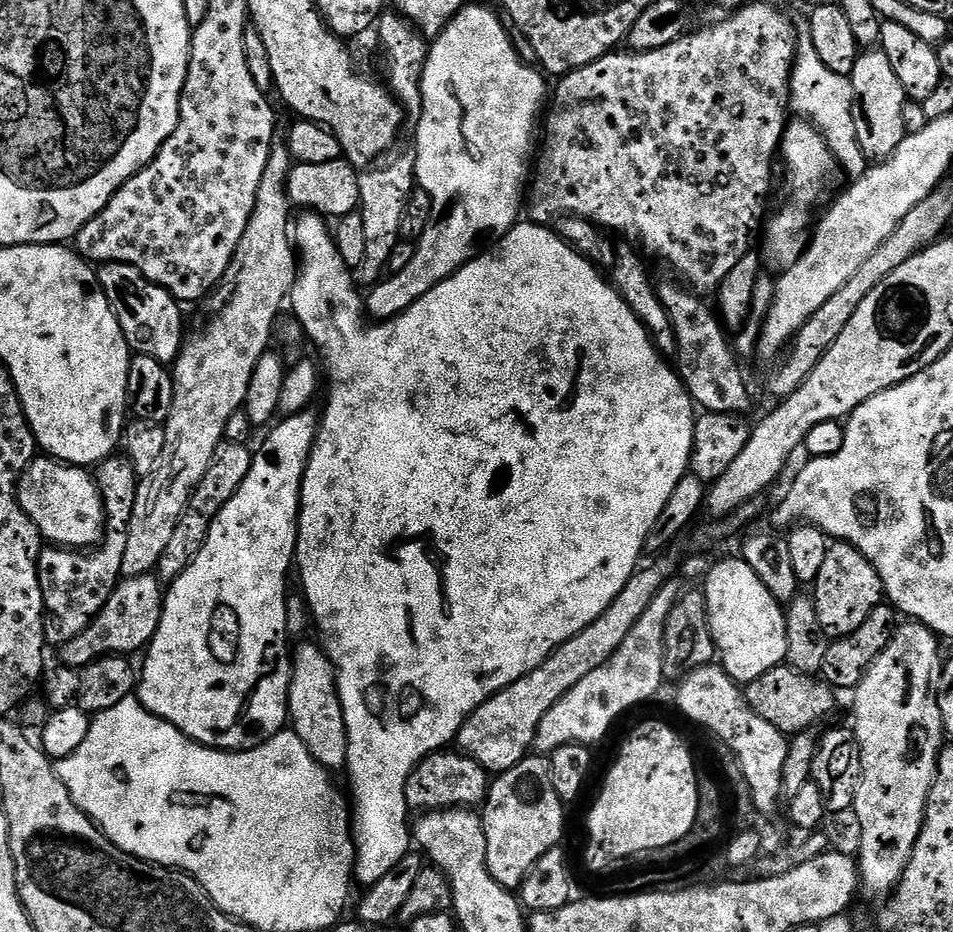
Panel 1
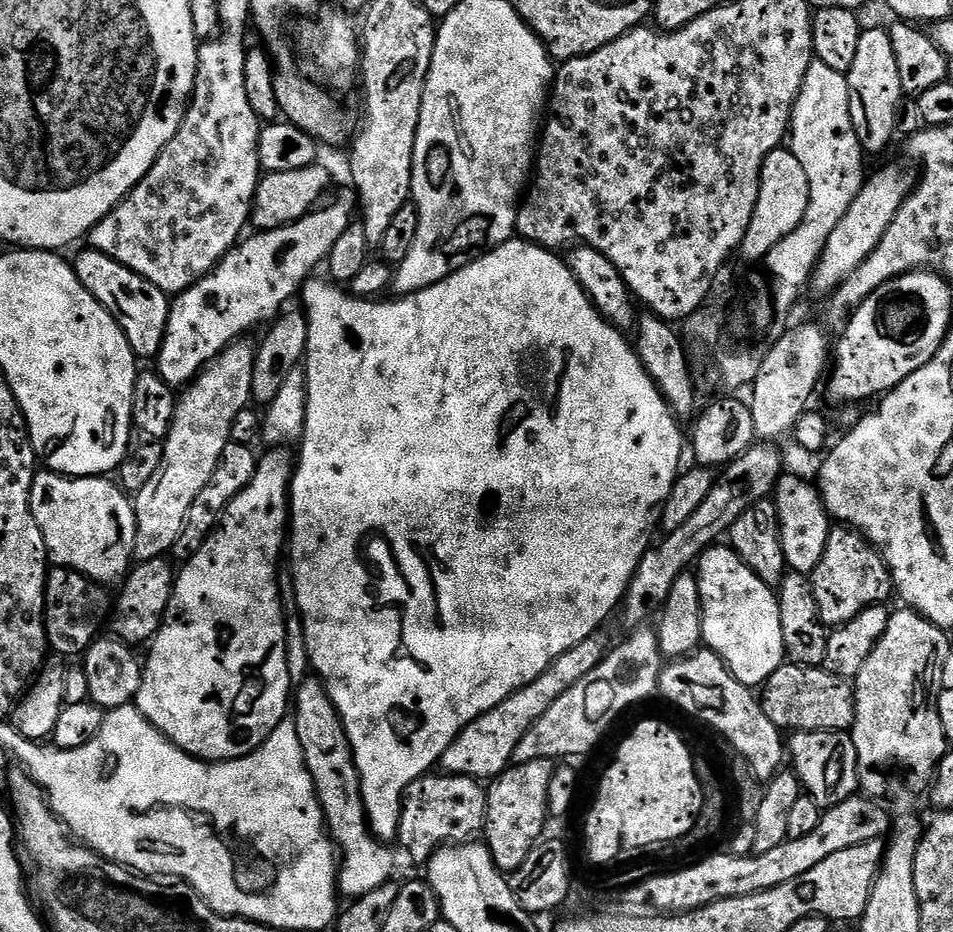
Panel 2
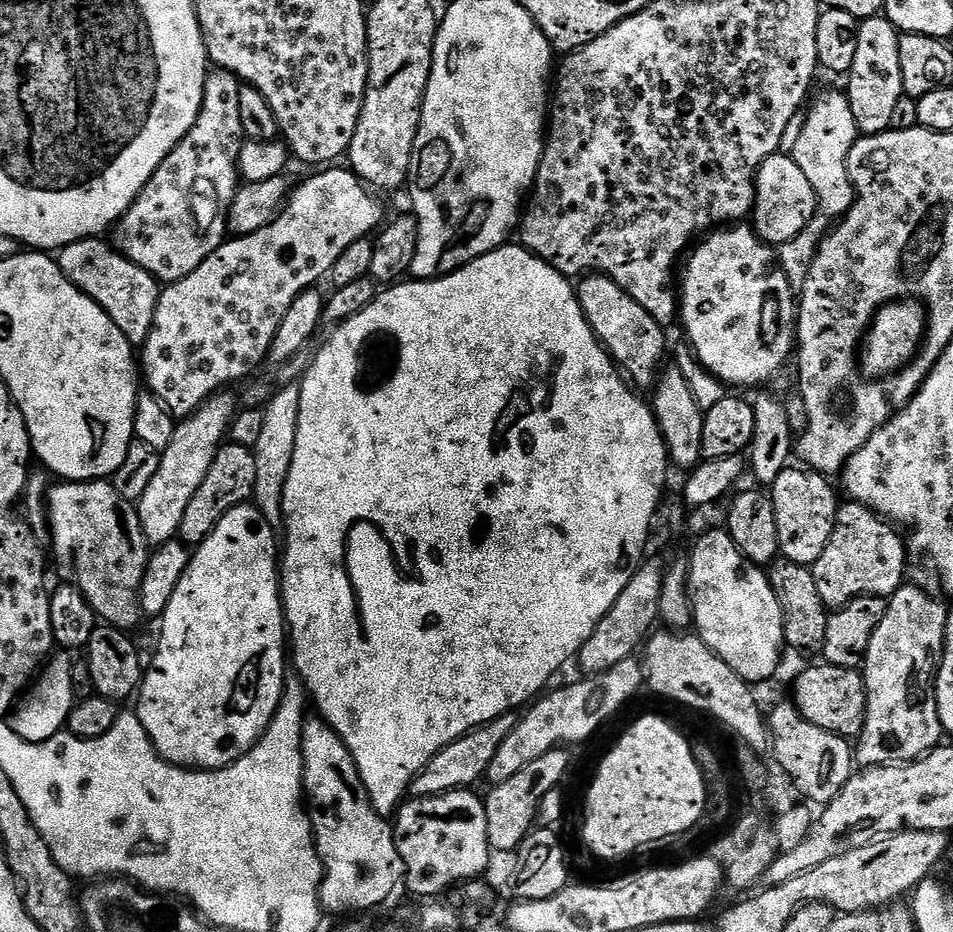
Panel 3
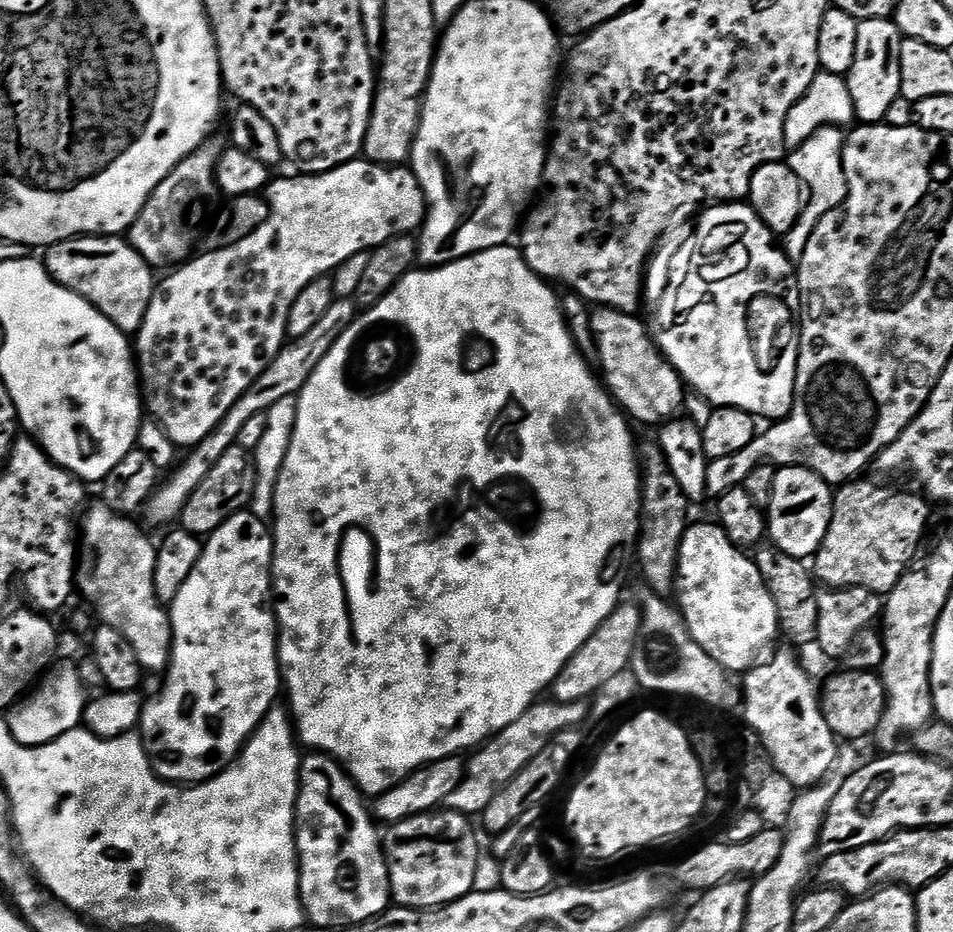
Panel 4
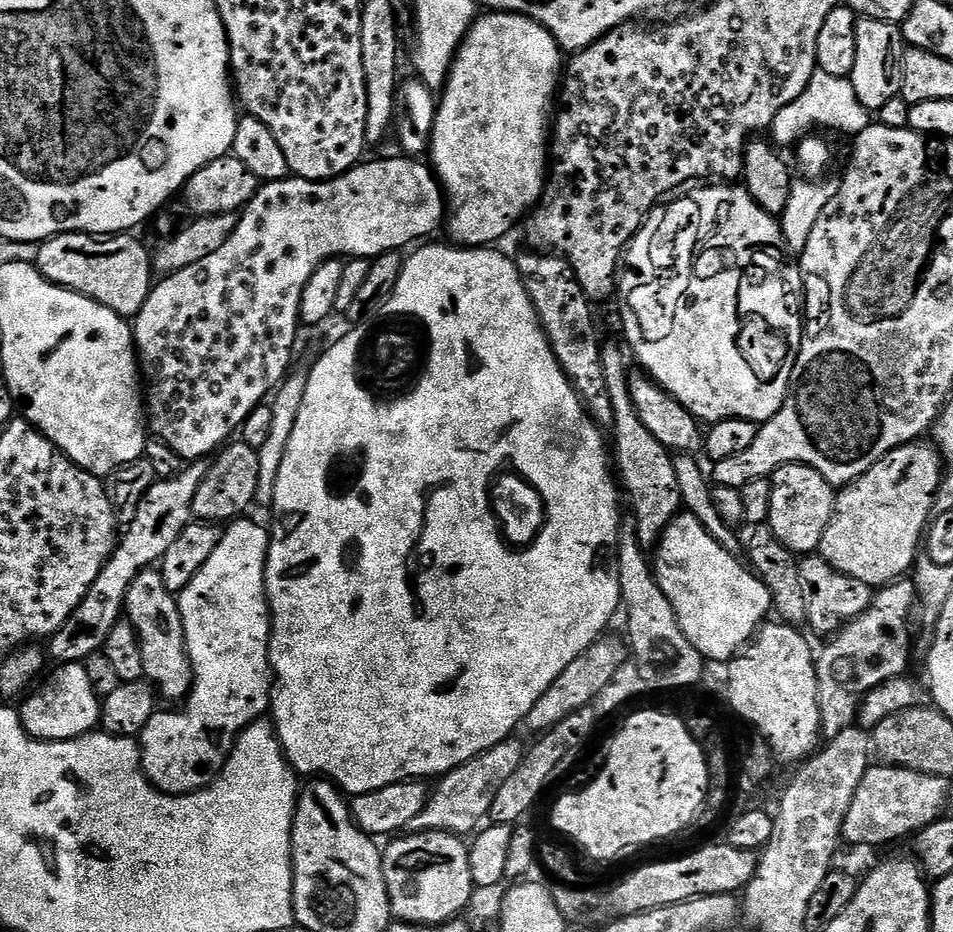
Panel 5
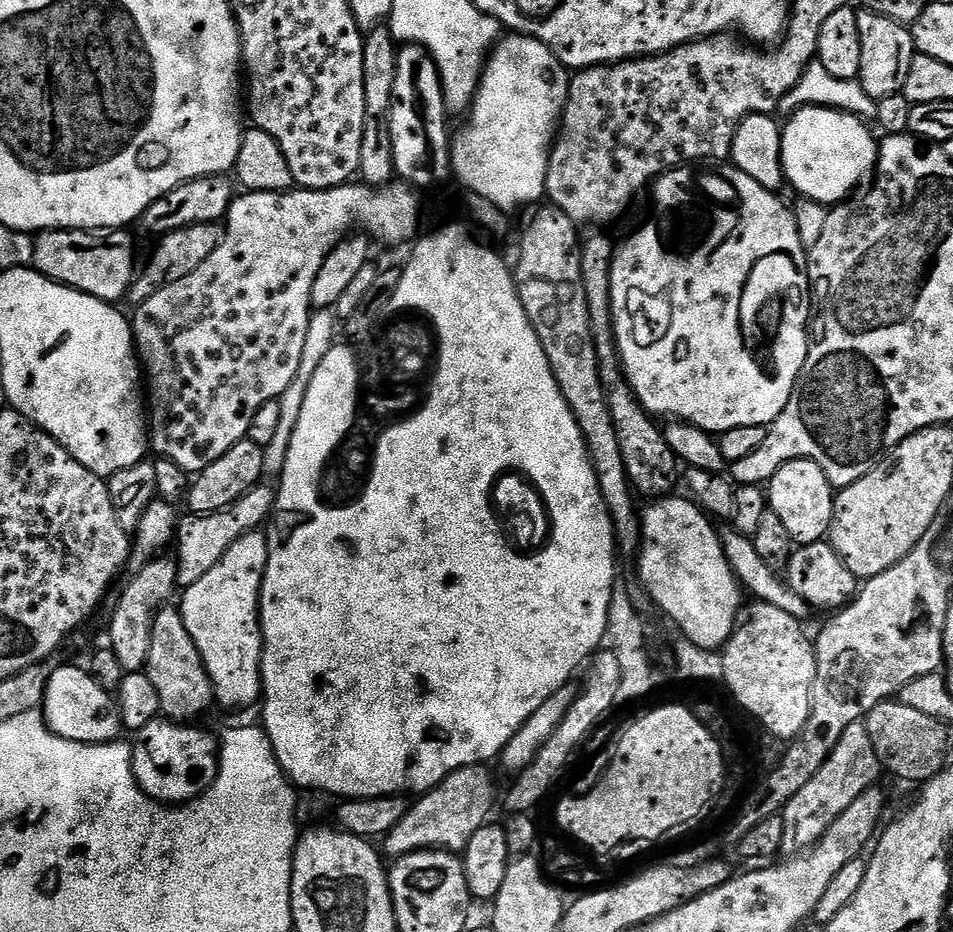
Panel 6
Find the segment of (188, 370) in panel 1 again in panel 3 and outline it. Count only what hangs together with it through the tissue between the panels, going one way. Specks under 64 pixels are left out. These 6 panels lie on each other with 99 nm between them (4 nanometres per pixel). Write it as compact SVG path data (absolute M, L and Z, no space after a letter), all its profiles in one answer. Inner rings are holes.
M228 390L216 393L194 415L183 417L176 425L170 446L160 453L158 474L154 474L150 486L146 486L146 494L142 494L136 504L136 513L149 545L168 544L179 537L186 506L190 506L190 498L194 498L198 486L202 486L202 478L206 478L214 454L218 454L221 444L225 443L232 421L236 419L238 405L230 393Z

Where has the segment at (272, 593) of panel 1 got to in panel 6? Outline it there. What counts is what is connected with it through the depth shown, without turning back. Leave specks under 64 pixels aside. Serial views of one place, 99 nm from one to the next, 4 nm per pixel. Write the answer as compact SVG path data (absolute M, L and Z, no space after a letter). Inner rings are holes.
M263 531L247 532L204 577L198 578L194 586L183 589L184 601L178 604L182 618L186 622L186 630L190 630L190 638L200 651L204 668L212 680L212 691L217 705L224 708L244 708L261 699L260 663L264 639L260 633L260 587L264 581L264 571L268 561L268 538ZM157 718L135 733L132 744L132 773L140 789L151 800L179 806L195 800L214 782L216 772L220 769L218 740L215 735L212 737L210 733L196 727L200 726Z

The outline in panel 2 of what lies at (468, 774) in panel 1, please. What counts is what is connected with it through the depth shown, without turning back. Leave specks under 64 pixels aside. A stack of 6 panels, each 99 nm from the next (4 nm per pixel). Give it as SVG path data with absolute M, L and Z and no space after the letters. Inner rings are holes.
M425 774L417 778L404 792L400 809L398 844L408 851L412 860L426 862L441 846L453 842L468 842L475 834L483 833L488 813L488 794L485 785L469 776Z

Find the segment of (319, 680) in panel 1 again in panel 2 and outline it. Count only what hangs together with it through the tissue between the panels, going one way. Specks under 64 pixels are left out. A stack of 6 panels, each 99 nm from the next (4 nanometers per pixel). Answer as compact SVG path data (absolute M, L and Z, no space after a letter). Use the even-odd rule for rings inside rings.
M309 678L294 692L294 719L296 737L302 742L306 766L316 787L316 797L324 811L324 823L332 837L339 856L338 888L348 898L365 896L370 890L393 879L392 867L396 860L387 843L376 839L368 827L364 800L360 797L360 772L352 758L352 743L344 729L342 718L319 679Z

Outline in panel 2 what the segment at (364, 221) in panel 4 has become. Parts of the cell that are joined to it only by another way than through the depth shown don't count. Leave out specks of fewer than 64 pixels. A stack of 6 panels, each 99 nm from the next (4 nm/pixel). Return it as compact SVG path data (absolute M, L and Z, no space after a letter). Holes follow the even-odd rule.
M351 195L340 196L333 204L325 203L303 216L298 222L275 228L269 232L257 231L256 236L241 239L236 247L220 259L212 271L186 291L179 293L171 301L166 322L166 334L159 354L154 358L155 371L171 388L183 389L192 383L201 370L218 359L229 346L237 343L247 332L255 330L259 324L271 325L280 315L284 304L292 295L303 289L306 281L313 275L316 267L327 261L334 242L338 242L342 230L346 230L354 220L354 200Z

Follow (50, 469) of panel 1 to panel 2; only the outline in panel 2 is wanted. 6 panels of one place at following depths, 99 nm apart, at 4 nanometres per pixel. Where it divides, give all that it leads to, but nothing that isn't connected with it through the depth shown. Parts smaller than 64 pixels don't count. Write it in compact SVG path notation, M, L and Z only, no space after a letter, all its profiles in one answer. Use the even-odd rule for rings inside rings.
M40 470L37 471L30 490L30 510L34 514L34 522L38 522L38 530L42 530L42 538L46 542L46 550L51 563L62 568L72 568L75 572L83 572L84 575L95 580L101 586L109 586L108 584L116 583L116 585L119 585L133 567L136 554L134 550L134 542L136 541L136 509L133 501L130 499L129 493L125 492L119 483L112 481L111 484L108 480L111 479L104 476L64 476L61 472Z

